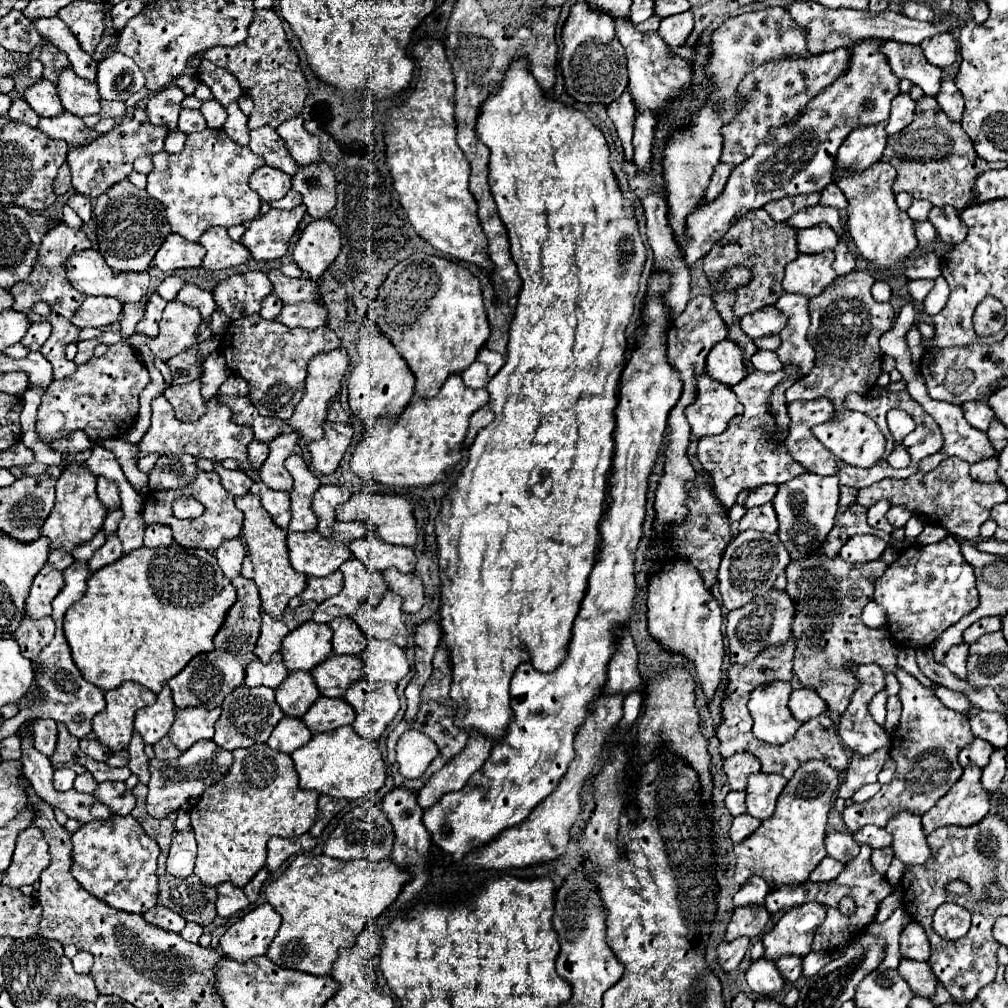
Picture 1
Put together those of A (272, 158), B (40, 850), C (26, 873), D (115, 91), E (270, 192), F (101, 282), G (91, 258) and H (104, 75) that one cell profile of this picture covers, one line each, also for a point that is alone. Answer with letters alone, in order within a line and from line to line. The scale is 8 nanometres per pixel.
A
B C
D H
E
F G

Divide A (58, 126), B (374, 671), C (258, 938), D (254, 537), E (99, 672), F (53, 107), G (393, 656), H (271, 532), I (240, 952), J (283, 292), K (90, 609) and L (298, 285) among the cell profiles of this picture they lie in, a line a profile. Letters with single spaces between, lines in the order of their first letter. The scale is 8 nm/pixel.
A
B G
C I
D H
E K
F
J L

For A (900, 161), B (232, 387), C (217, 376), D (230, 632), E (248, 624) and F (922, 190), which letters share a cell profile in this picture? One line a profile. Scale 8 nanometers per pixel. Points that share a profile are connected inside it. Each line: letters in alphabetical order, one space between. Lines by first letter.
A F
B
C
D E

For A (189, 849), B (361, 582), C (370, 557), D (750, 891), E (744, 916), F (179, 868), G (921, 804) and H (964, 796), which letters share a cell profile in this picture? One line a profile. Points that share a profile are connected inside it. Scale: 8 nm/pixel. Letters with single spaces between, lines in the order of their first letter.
A F
B
C
D
E
G
H

